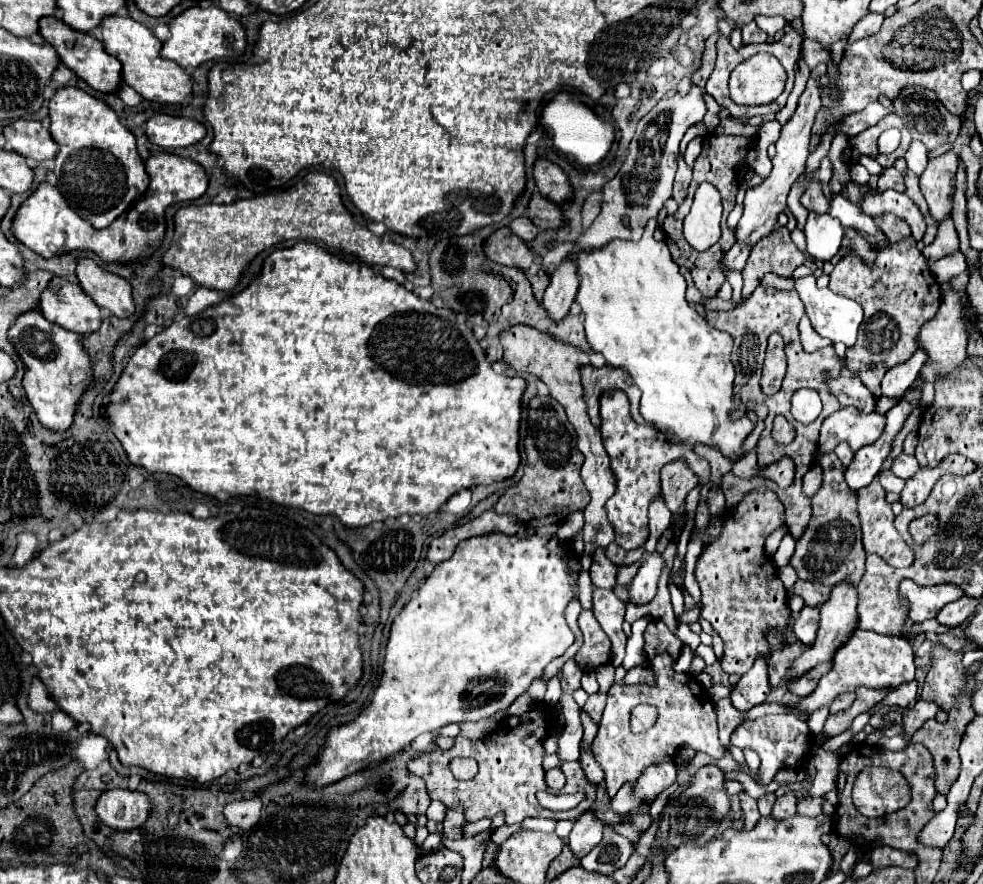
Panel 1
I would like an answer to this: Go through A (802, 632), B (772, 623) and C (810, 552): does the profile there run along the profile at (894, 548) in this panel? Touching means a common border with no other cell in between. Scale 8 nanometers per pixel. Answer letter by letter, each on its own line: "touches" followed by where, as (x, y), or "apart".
A: apart
B: apart
C: touches (859, 524)

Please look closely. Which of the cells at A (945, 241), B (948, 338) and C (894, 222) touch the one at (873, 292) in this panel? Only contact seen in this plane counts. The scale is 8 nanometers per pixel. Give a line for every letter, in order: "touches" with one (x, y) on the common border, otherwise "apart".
A: touches (925, 257)
B: touches (928, 321)
C: touches (900, 240)

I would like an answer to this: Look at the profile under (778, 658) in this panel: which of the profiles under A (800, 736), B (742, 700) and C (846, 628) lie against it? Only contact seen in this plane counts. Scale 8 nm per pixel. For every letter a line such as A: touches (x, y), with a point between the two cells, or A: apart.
A: apart
B: touches (767, 672)
C: touches (792, 662)

